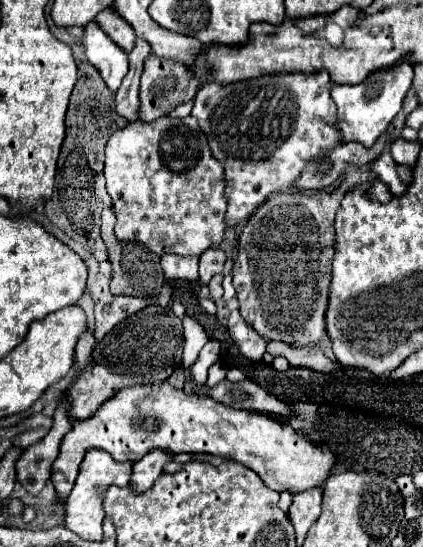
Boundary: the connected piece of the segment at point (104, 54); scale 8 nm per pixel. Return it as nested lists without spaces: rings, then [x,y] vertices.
[[[94,22],[86,26],[82,44],[86,48],[88,62],[96,66],[108,90],[116,92],[128,74],[128,54],[120,52],[120,48],[116,48],[116,44],[112,44],[112,40],[108,40],[108,36],[104,36]]]

